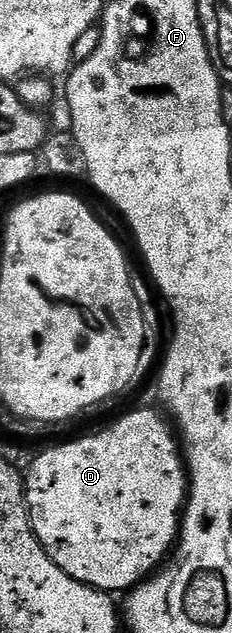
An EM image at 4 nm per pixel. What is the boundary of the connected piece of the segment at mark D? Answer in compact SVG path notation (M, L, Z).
M138 408L127 416L122 416L111 428L98 432L95 436L86 436L83 440L70 440L67 444L58 444L47 452L39 451L34 457L29 471L25 473L26 506L30 509L30 525L48 558L64 570L76 582L98 588L102 592L111 594L129 593L131 588L154 575L163 567L164 561L171 555L178 538L178 529L182 522L182 509L186 506L188 495L188 473L184 463L183 453L180 451L179 441L176 439L175 429L171 421L161 411L153 412L150 408Z

